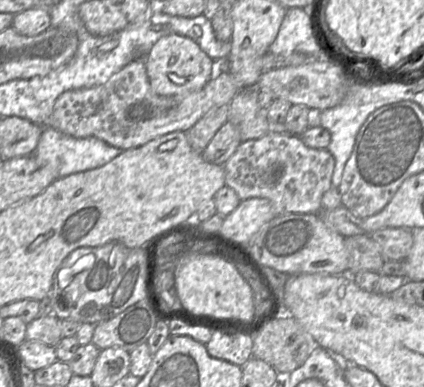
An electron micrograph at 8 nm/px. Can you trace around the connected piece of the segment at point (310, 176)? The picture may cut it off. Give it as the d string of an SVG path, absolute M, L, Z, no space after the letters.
M268 133L259 139L242 142L223 166L226 186L232 188L241 201L250 198L268 199L277 215L317 214L322 209L323 194L332 187L335 159L327 149L313 149L306 146L300 136Z

